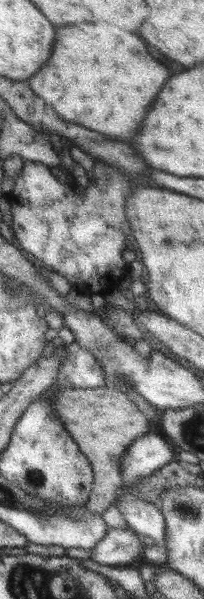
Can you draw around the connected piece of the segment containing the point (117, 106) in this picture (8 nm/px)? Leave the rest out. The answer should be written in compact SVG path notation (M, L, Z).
M81 22L77 26L59 26L53 52L49 60L41 66L41 70L30 76L27 80L33 92L42 98L62 119L73 121L85 126L119 138L131 138L137 134L139 124L145 118L155 94L169 78L169 70L155 60L149 52L145 42L135 36L133 32L125 32L113 24L97 22Z

